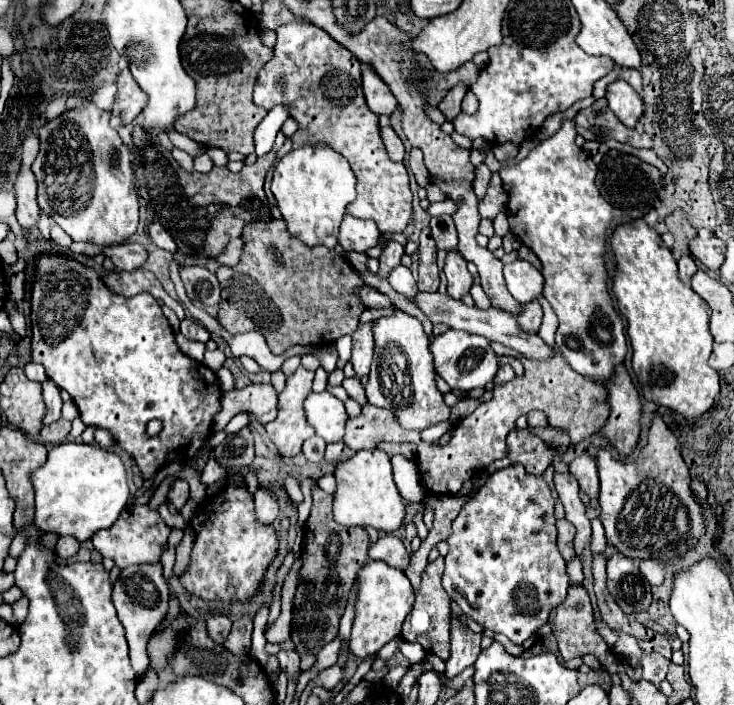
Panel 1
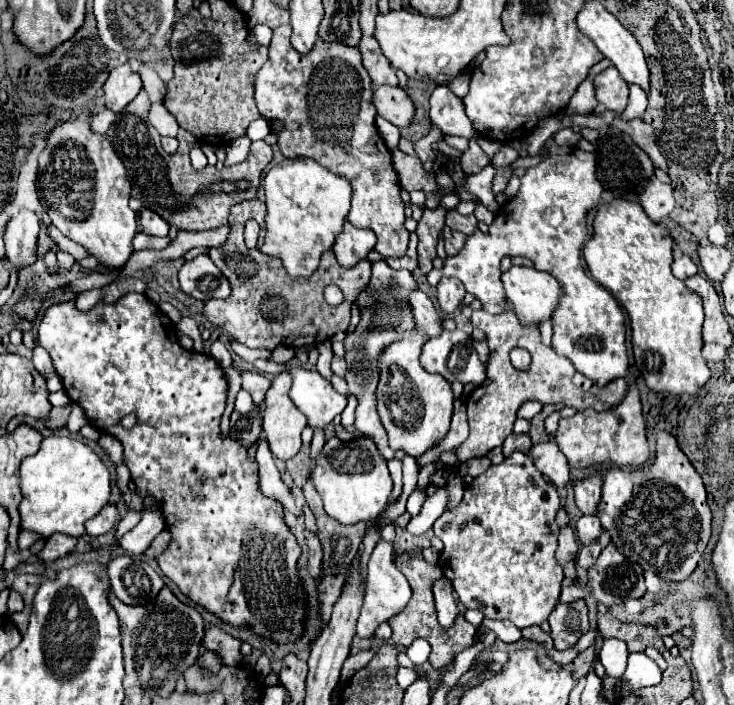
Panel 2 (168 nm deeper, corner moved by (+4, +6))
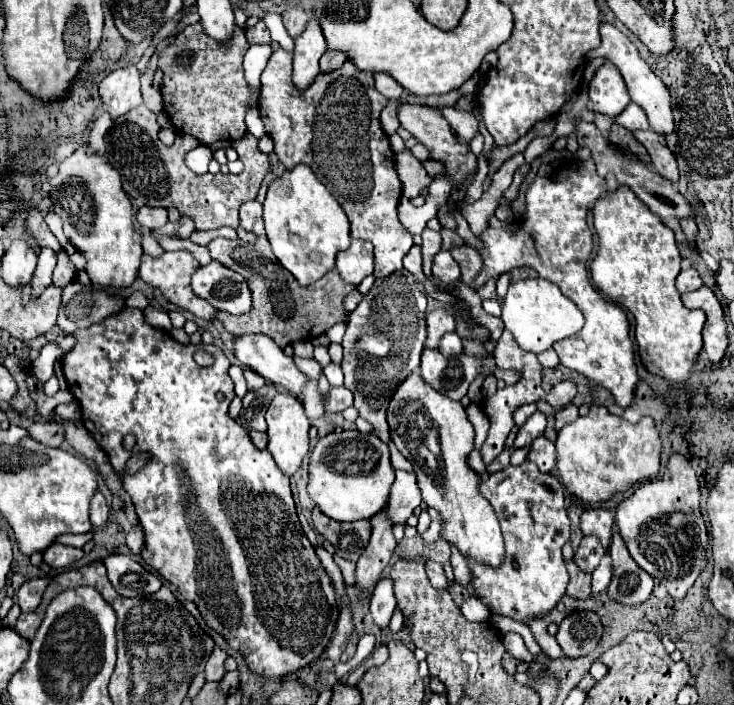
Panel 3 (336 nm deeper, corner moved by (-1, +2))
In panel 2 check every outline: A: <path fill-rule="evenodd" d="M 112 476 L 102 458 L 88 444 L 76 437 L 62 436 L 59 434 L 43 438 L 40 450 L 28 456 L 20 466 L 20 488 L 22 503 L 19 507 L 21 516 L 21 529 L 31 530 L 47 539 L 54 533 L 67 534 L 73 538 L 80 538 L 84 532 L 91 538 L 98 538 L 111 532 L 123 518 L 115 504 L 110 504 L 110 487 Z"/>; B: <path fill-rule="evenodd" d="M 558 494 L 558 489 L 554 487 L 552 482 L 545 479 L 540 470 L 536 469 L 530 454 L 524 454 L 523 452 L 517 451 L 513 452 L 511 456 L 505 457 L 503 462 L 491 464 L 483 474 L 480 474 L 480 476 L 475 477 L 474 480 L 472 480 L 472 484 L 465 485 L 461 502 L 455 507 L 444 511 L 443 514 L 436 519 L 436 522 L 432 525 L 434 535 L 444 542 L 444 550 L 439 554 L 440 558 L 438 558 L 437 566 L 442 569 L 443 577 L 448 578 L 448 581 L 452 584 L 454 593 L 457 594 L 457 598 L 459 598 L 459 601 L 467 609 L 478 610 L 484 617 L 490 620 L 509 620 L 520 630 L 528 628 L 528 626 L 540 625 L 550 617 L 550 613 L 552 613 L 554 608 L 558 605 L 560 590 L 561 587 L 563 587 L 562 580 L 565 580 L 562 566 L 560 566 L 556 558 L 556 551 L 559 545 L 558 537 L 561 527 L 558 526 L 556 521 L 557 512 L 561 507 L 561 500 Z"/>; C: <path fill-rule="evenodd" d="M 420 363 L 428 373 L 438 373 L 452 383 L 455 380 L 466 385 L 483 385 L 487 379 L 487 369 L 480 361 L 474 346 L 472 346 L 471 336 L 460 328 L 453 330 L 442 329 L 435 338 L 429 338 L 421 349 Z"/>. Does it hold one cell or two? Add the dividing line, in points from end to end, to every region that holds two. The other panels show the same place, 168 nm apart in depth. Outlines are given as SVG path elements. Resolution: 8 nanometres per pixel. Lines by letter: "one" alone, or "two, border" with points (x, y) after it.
A: two, border (108, 502), (94, 517), (84, 524), (84, 531)
B: one
C: one

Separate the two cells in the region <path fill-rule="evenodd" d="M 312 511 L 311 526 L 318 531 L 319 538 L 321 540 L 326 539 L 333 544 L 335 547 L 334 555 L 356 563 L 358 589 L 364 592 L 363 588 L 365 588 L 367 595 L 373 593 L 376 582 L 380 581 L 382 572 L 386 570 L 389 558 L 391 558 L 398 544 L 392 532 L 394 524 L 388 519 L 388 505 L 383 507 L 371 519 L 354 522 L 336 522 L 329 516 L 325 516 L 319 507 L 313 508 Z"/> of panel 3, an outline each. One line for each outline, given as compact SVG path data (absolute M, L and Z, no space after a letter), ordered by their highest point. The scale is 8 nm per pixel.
M388 505L377 512L370 523L372 531L369 543L356 563L358 589L364 592L365 588L367 595L373 593L376 582L380 581L398 544L392 532L394 524L388 519Z
M319 507L312 510L312 524L321 540L327 540L335 547L334 555L357 563L370 540L372 525L370 519L354 522L336 522L325 516Z

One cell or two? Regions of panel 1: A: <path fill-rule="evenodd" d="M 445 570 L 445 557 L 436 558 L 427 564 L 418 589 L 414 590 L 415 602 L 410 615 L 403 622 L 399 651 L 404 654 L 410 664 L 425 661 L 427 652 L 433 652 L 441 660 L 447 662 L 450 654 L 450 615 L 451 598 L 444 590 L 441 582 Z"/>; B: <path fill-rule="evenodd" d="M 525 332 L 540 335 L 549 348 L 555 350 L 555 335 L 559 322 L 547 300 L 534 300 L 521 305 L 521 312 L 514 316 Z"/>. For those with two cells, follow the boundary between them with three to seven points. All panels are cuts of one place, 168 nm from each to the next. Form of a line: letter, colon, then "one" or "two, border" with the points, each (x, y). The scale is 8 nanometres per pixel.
A: two, border (403, 641), (417, 642), (427, 651)
B: two, border (540, 300), (538, 302), (542, 308), (542, 318), (537, 330), (538, 332)

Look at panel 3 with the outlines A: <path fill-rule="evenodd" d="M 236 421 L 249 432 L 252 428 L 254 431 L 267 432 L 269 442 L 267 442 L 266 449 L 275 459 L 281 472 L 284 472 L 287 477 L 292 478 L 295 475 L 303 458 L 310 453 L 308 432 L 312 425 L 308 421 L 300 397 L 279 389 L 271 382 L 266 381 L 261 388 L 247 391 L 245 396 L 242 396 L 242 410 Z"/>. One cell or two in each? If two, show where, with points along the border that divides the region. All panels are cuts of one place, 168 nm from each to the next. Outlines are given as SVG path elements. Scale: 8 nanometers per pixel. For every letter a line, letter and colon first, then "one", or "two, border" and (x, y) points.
A: two, border (279, 389), (265, 409), (266, 431)

